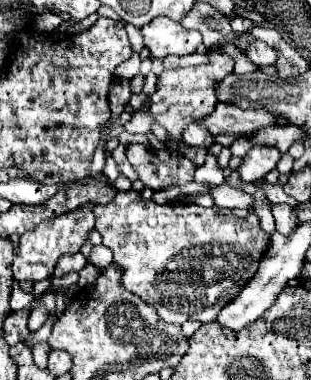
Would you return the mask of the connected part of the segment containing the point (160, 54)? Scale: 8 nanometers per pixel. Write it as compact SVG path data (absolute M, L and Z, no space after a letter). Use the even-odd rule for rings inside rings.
M167 16L153 18L143 26L145 46L155 58L165 58L169 54L187 56L201 46L201 34L195 30L183 28L179 22L173 22Z

